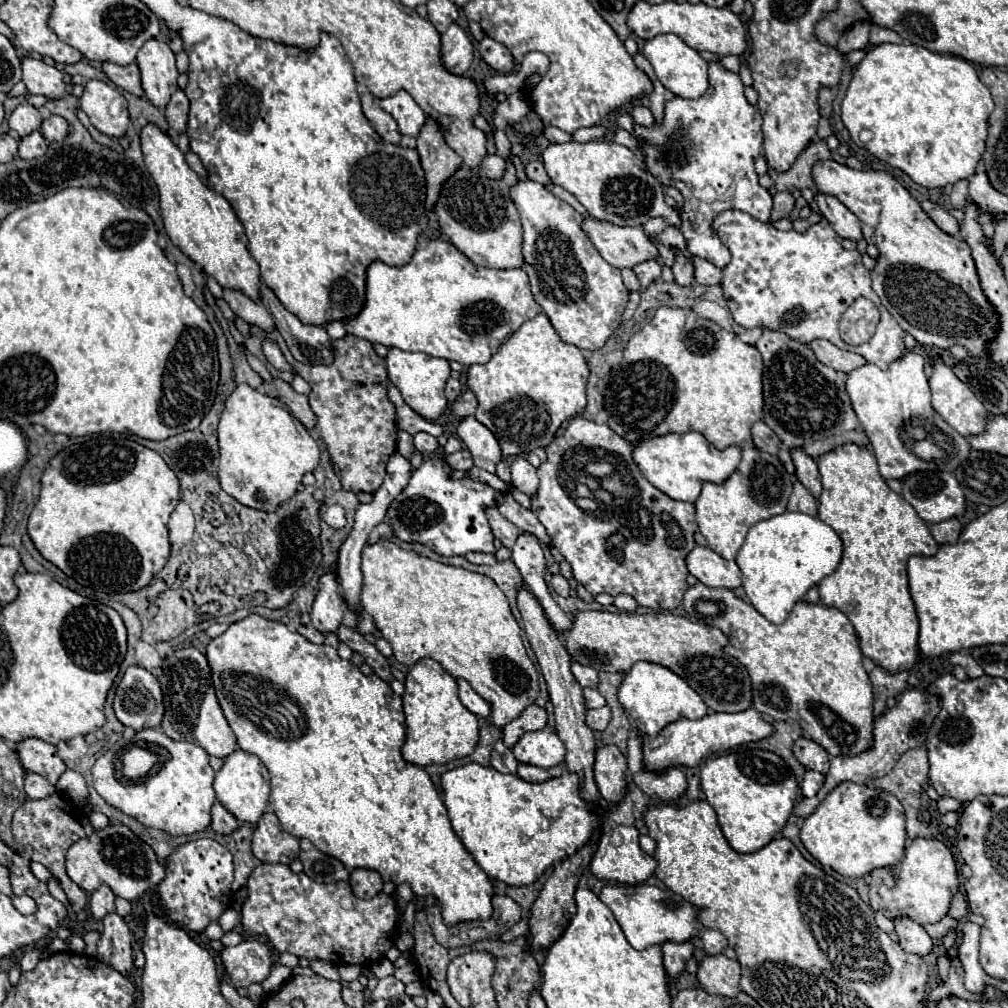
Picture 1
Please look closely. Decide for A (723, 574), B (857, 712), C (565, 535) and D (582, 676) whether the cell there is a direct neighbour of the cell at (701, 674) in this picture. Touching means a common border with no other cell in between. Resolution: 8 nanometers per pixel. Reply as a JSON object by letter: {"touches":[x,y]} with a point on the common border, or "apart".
{"A":"apart","B":{"touches":[729,653]},"C":{"touches":[662,610]},"D":{"touches":[585,665]}}

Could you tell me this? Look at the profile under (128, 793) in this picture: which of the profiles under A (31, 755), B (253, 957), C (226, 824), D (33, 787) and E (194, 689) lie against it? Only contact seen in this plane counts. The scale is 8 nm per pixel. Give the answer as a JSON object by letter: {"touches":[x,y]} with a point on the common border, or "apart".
{"A":"apart","B":"apart","C":{"touches":[210,813]},"D":"apart","E":{"touches":[184,741]}}

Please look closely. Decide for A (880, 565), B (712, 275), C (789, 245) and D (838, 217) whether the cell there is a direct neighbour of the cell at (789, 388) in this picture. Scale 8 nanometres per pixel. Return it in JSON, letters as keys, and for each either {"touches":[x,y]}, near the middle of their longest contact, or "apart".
{"A":{"touches":[842,445]},"B":"apart","C":{"touches":[786,335]},"D":"apart"}

